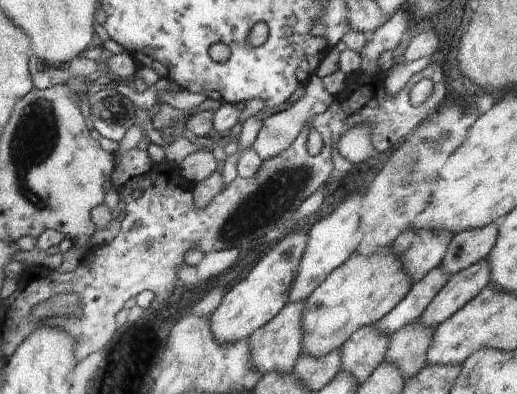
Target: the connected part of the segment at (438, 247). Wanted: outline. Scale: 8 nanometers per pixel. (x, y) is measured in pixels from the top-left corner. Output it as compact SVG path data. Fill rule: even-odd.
M403 231L391 251L400 257L403 271L409 275L411 283L416 284L441 266L453 237L449 231Z

